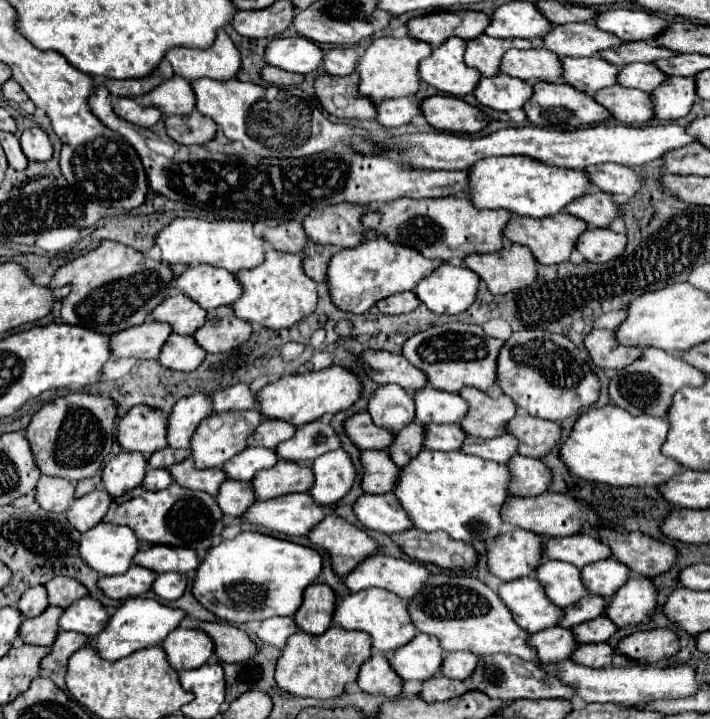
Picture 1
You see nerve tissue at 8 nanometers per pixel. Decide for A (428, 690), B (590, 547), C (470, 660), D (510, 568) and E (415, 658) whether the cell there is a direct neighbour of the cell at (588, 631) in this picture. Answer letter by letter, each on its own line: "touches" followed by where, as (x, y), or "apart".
A: apart
B: apart
C: apart
D: apart
E: apart

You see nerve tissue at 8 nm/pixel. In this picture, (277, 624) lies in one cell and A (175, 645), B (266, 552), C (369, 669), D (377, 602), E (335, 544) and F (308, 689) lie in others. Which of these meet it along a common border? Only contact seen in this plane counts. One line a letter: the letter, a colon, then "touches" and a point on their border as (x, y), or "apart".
A: apart
B: touches (275, 615)
C: apart
D: apart
E: apart
F: touches (288, 638)

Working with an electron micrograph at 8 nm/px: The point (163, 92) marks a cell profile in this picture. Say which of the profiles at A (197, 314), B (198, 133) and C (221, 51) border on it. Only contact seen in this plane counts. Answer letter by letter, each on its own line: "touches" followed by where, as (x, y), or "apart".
A: apart
B: touches (181, 114)
C: touches (182, 77)

